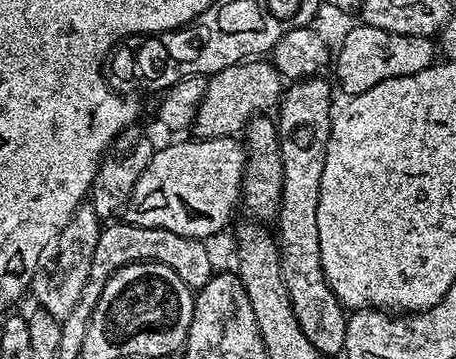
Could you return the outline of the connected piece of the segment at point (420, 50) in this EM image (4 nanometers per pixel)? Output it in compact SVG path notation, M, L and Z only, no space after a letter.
M355 24L343 36L342 47L336 50L336 66L337 62L338 82L342 85L346 96L353 96L360 92L368 92L368 88L376 88L376 84L380 84L384 80L424 72L429 66L435 65L436 46L424 34L410 38L407 34L384 32L384 28Z

